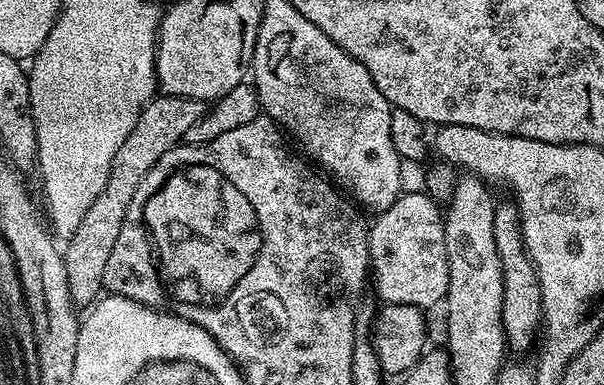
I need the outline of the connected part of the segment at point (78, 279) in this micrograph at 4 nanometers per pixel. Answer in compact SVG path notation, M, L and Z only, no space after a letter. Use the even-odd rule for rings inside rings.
M159 93L143 106L136 120L136 128L128 132L128 140L120 144L116 156L112 160L112 168L108 172L108 184L104 184L104 192L96 196L92 208L84 212L84 220L80 220L80 228L65 243L64 257L68 278L68 292L75 307L89 307L103 293L102 277L104 264L108 264L108 256L116 244L116 236L120 236L120 224L124 224L124 212L128 212L128 204L132 204L132 196L136 196L136 188L144 176L172 147L185 139L188 128L204 117L208 109L207 103L195 98L172 96Z

